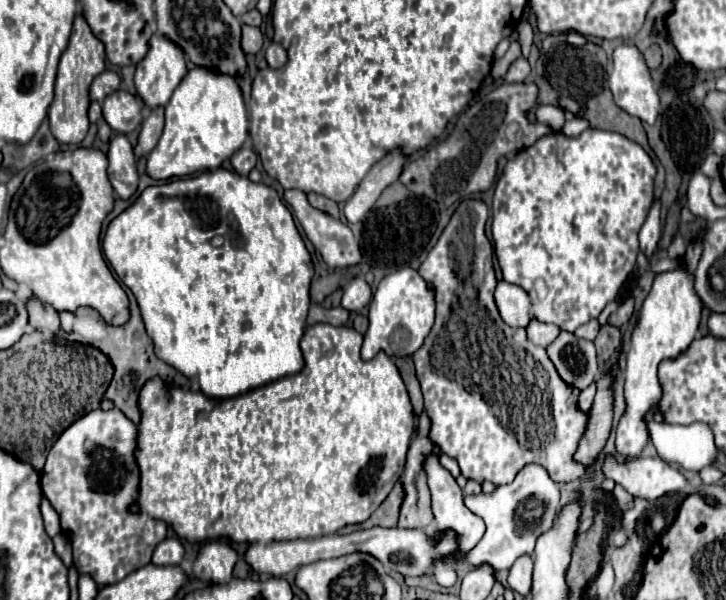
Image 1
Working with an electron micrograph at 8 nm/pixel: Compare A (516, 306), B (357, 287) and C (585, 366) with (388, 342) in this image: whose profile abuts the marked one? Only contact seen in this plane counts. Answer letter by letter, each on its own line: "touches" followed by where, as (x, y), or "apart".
A: apart
B: touches (371, 298)
C: apart

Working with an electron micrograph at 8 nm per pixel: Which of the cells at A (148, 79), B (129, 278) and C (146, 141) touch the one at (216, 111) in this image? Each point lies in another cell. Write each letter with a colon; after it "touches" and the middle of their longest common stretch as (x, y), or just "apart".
A: touches (175, 89)
B: touches (191, 174)
C: touches (161, 132)

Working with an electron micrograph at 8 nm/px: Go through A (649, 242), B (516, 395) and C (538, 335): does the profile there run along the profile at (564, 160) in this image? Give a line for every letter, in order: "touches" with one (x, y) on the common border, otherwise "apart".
A: touches (643, 223)
B: touches (493, 249)
C: touches (548, 323)

